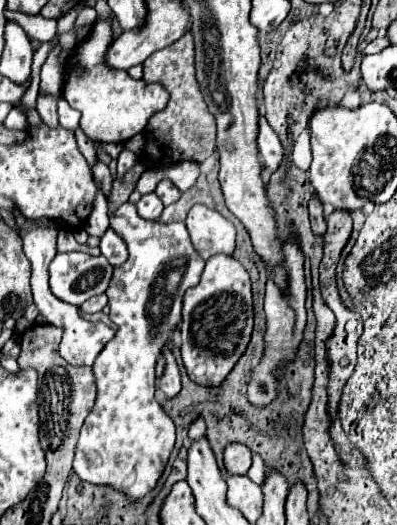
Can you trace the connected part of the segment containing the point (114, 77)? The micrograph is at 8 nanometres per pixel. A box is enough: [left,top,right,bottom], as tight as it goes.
[63,19,167,143]

